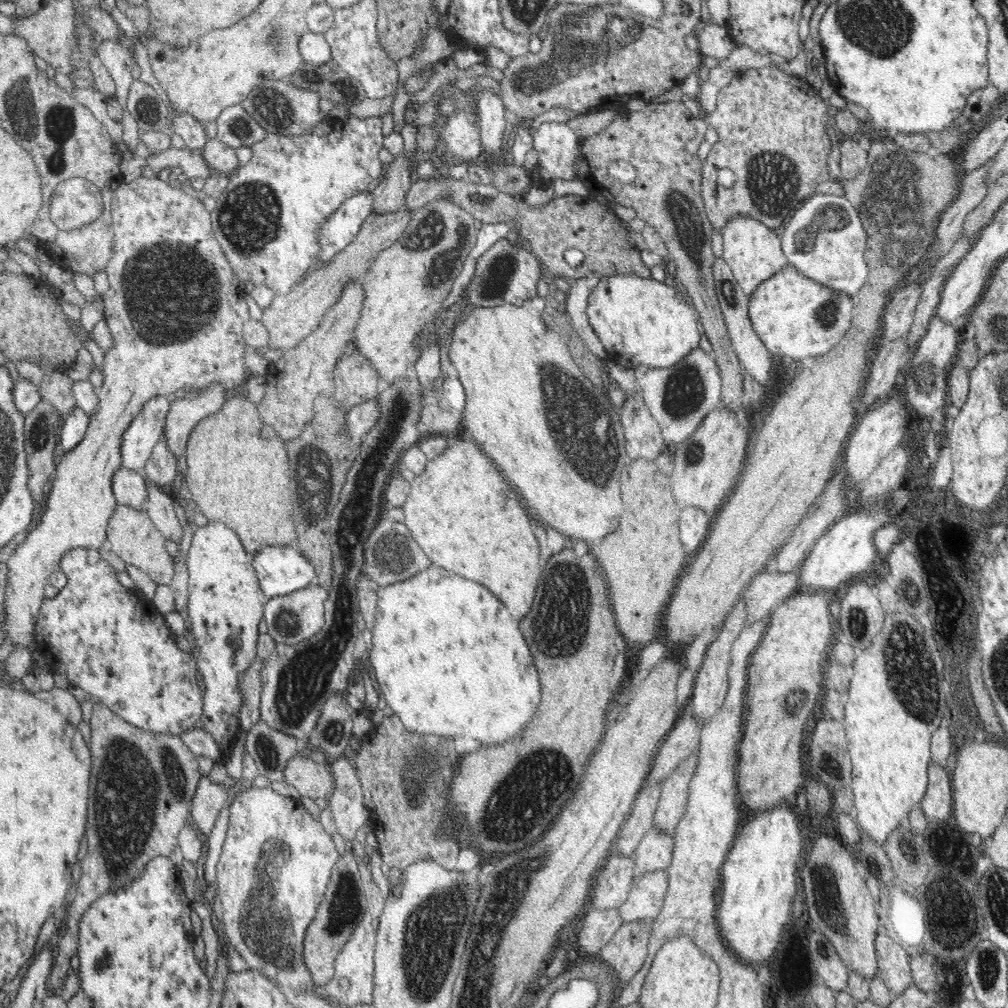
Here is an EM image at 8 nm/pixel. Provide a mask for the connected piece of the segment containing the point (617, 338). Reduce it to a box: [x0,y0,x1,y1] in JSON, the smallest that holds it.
[585,273,700,370]

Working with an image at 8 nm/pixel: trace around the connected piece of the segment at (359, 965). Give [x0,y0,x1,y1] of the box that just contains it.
[324,911,376,1006]

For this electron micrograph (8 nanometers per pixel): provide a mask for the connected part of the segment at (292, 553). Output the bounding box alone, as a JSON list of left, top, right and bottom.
[253,545,317,600]

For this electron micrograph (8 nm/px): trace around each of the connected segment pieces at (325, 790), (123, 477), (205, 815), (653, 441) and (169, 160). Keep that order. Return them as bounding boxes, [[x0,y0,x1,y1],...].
[[284,753,334,802],[113,466,148,511],[191,777,227,840],[616,391,667,460],[146,146,214,178]]

